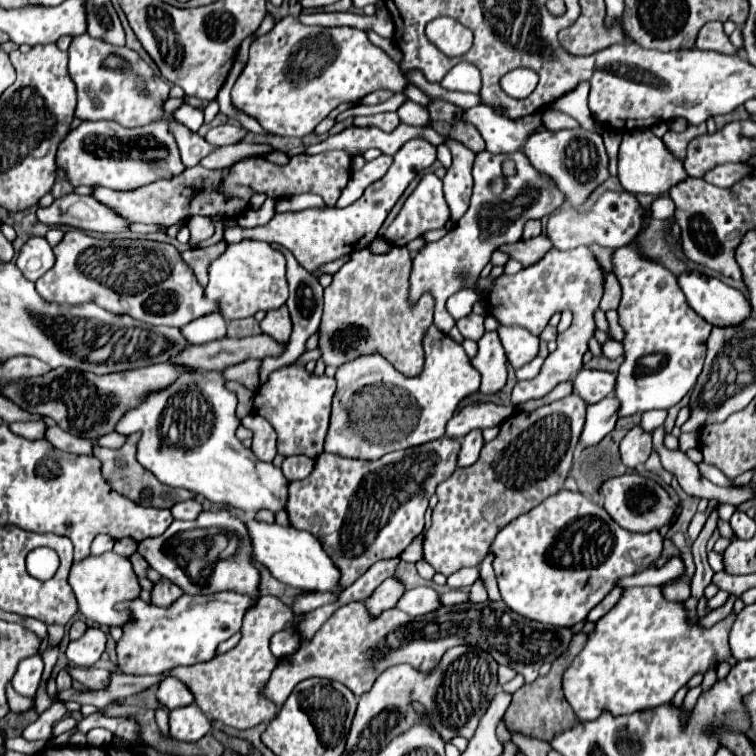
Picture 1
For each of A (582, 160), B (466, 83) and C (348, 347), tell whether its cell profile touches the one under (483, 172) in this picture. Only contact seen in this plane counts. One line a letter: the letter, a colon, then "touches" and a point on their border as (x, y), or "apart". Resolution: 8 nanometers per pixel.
A: touches (544, 174)
B: apart
C: touches (408, 284)

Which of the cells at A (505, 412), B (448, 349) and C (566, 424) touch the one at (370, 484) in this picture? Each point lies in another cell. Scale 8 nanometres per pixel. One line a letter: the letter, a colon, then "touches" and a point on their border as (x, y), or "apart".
A: touches (452, 437)
B: touches (384, 454)
C: touches (445, 479)

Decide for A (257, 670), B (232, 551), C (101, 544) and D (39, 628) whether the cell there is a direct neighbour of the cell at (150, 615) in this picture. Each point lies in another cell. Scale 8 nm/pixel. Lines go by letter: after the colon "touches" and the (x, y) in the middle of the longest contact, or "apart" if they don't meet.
A: touches (189, 665)
B: touches (220, 592)
C: apart
D: apart

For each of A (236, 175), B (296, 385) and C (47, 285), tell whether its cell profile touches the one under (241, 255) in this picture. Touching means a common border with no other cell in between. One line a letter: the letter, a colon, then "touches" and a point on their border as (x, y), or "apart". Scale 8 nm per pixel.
A: apart
B: apart
C: touches (210, 299)

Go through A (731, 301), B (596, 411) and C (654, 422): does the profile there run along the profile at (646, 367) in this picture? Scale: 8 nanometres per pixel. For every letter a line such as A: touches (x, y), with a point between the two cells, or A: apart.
A: touches (689, 305)
B: touches (618, 405)
C: touches (653, 409)

